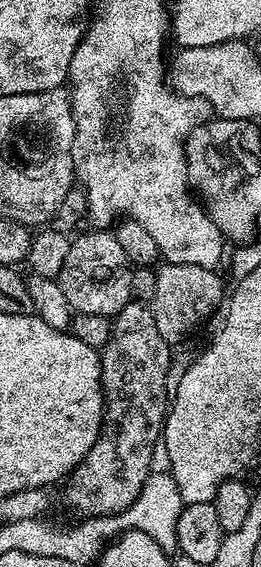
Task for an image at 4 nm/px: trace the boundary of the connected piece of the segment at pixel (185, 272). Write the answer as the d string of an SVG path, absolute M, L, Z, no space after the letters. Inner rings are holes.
M163 262L155 270L155 274L155 299L151 302L154 323L157 324L162 339L166 339L171 345L178 345L178 342L197 327L199 321L213 311L213 305L223 302L224 287L219 272L188 264Z

